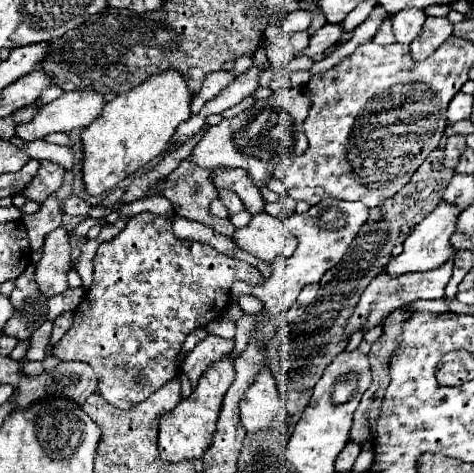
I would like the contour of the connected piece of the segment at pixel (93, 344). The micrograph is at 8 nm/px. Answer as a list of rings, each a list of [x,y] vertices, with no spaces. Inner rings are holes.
[[[139,213],[127,221],[125,229],[117,237],[97,247],[93,257],[93,285],[87,291],[85,301],[77,307],[71,329],[53,347],[55,357],[63,361],[87,361],[99,375],[99,391],[105,401],[119,409],[131,409],[179,373],[179,365],[175,363],[185,337],[225,313],[223,309],[227,307],[229,289],[235,279],[247,281],[249,285],[263,283],[259,269],[245,261],[217,253],[209,245],[177,241],[171,231],[171,217]],[[135,369],[145,373],[141,385],[133,383]]]

